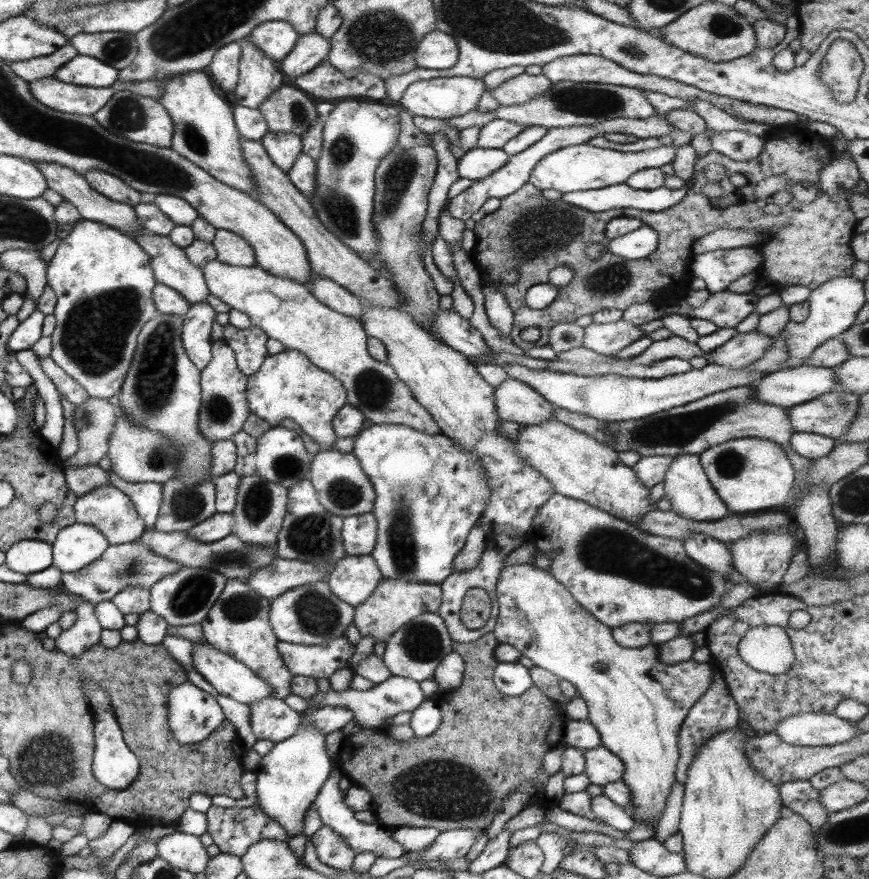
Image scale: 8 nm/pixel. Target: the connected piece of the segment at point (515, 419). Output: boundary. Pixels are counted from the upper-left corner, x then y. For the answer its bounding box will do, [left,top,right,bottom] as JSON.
[492,376,554,426]

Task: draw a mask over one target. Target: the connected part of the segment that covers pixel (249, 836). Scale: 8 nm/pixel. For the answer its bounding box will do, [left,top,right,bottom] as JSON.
[205,805,290,858]

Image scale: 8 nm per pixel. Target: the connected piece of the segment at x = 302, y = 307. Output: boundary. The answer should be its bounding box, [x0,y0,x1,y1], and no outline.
[202,259,440,436]

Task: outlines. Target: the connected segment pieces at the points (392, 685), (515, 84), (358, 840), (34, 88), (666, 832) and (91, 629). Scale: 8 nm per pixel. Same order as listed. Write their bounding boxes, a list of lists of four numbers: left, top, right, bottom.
[[308,676,425,730],[489,72,551,106],[312,764,406,858],[29,77,114,116],[653,781,683,844],[53,595,102,657]]

